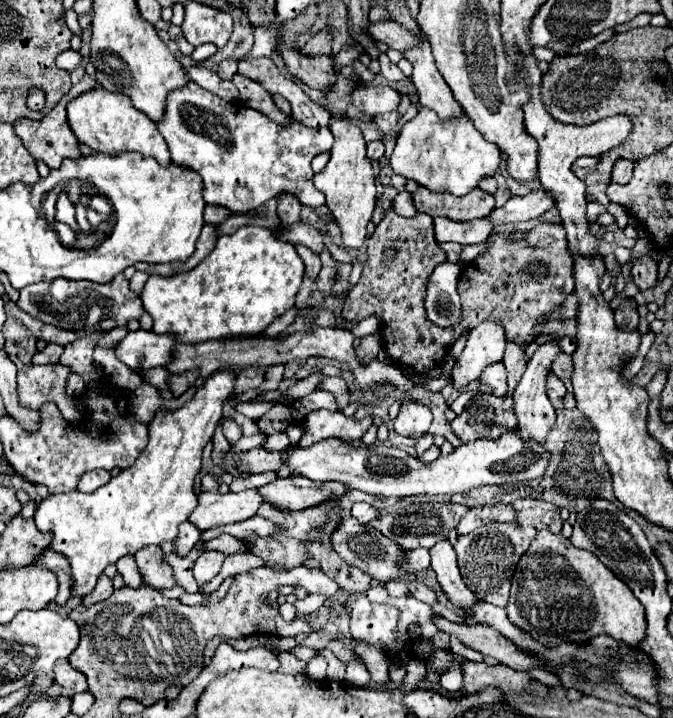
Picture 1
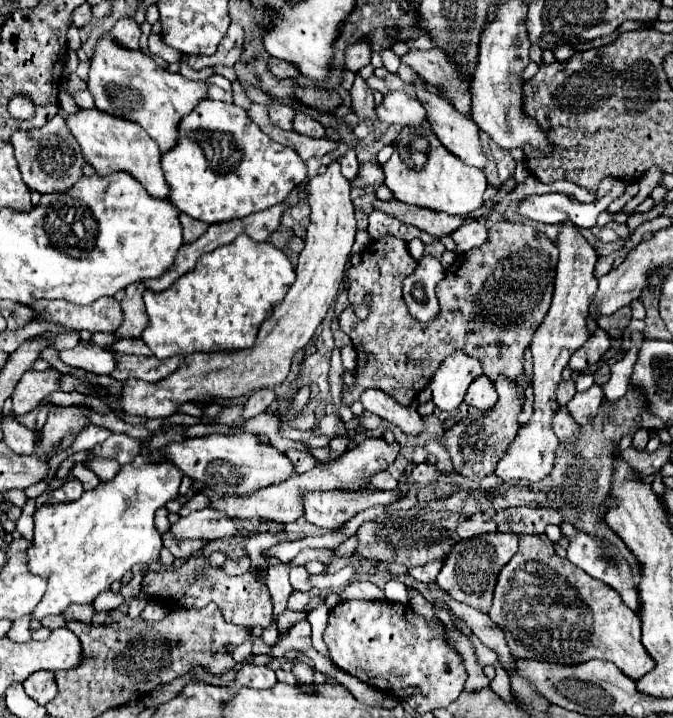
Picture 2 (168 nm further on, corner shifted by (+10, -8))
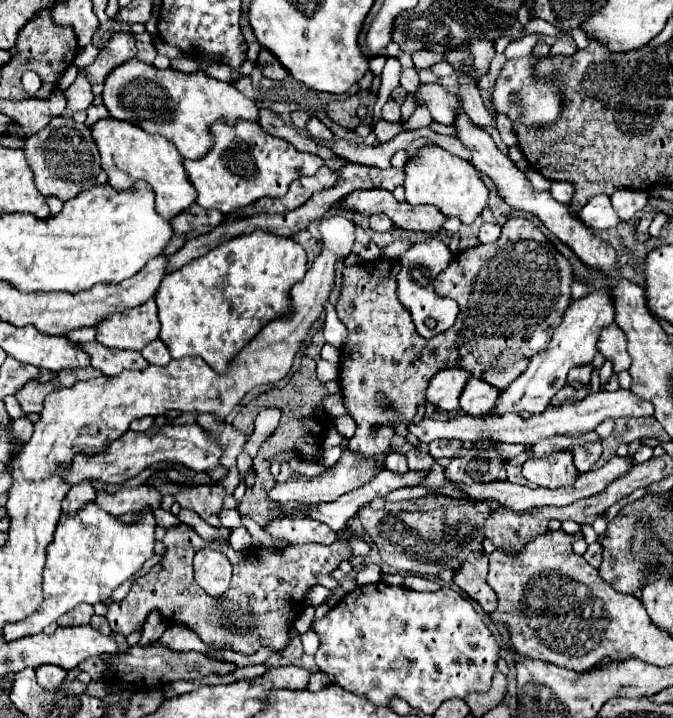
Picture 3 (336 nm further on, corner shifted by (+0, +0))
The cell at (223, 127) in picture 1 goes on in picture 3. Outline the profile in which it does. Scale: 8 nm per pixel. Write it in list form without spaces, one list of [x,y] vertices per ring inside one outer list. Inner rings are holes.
[[[240,121],[236,127],[214,123],[212,139],[212,151],[208,151],[208,155],[198,161],[186,159],[184,169],[190,177],[190,183],[198,191],[196,203],[204,209],[218,209],[224,215],[252,205],[262,197],[282,197],[294,179],[302,175],[314,175],[324,165],[318,155],[302,153],[288,141],[264,133],[258,123]]]

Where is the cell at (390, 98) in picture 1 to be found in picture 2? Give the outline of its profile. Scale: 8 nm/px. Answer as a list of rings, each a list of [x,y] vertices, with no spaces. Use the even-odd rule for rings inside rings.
[[[392,91],[384,95],[382,103],[376,107],[376,117],[382,123],[396,123],[396,125],[418,125],[426,119],[424,107],[404,91]]]

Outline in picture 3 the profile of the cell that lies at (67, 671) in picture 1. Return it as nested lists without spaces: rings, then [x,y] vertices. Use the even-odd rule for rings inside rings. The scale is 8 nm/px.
[[[44,665],[36,667],[36,679],[42,687],[56,687],[66,679],[66,671],[56,665]]]

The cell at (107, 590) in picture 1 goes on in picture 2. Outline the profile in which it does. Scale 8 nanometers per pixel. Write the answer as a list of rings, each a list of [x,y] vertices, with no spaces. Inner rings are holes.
[[[86,603],[86,605],[70,605],[70,607],[64,611],[64,619],[66,619],[66,621],[78,619],[78,621],[90,623],[92,617],[94,617],[94,605],[92,605],[92,603]]]

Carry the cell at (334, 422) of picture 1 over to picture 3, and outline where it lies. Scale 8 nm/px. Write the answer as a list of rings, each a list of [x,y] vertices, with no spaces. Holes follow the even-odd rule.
[[[332,447],[332,449],[324,449],[318,457],[318,463],[324,465],[324,467],[332,467],[338,459],[340,459],[340,447]]]

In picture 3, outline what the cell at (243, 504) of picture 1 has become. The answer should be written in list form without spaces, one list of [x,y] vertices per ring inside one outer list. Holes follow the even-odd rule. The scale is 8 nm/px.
[[[344,449],[342,459],[332,469],[326,469],[326,473],[322,473],[322,475],[318,475],[314,479],[302,477],[300,481],[290,481],[290,483],[284,483],[284,485],[276,483],[268,491],[268,497],[272,501],[278,501],[278,503],[290,503],[290,501],[298,501],[298,503],[328,503],[328,501],[336,501],[340,495],[344,495],[348,491],[358,489],[360,485],[368,483],[378,473],[380,473],[380,467],[376,467],[376,463],[372,459],[364,459],[362,455],[352,455],[352,451]]]

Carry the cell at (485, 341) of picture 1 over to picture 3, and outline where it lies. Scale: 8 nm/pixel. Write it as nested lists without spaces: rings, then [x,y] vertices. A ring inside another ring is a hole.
[[[444,369],[438,371],[426,389],[426,401],[444,409],[444,411],[456,411],[458,409],[458,399],[460,391],[464,389],[464,383],[468,379],[468,371],[460,369]]]

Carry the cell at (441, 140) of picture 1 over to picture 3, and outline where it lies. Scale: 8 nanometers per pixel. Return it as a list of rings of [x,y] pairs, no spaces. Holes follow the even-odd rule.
[[[438,145],[424,147],[418,155],[410,157],[404,169],[406,169],[404,189],[406,189],[406,201],[410,205],[434,205],[446,217],[460,219],[462,225],[474,223],[474,219],[486,207],[488,189],[478,177],[478,171],[472,167],[472,163],[450,155]]]

